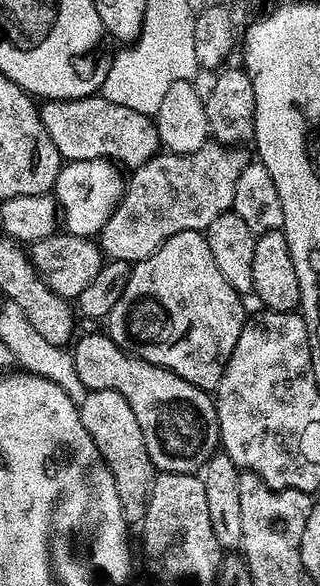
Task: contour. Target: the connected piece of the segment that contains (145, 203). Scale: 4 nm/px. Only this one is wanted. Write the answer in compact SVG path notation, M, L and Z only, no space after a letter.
M208 144L197 148L197 152L192 154L160 152L143 166L134 167L130 171L131 178L129 174L126 179L119 203L97 235L99 249L108 259L134 264L157 252L157 248L161 248L169 236L177 236L177 232L206 232L219 214L228 213L232 209L238 177L249 161L249 155L243 150L246 149Z

